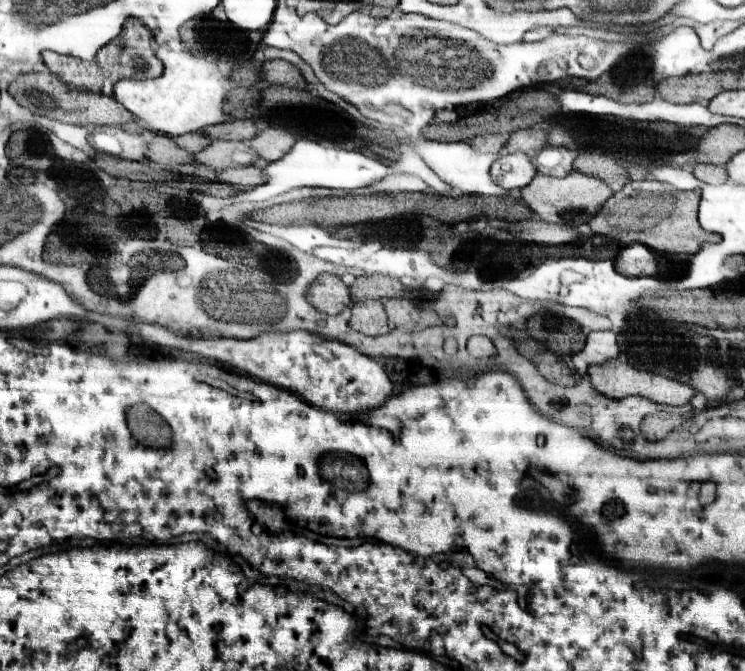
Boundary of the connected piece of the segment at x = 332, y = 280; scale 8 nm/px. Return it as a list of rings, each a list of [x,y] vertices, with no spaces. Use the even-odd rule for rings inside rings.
[[[320,274],[308,290],[308,302],[324,314],[340,314],[352,300],[350,290],[340,276]]]

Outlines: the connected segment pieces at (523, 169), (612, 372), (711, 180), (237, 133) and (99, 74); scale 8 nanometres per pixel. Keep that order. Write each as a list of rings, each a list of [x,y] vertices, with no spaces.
[[[524,152],[504,154],[490,168],[490,176],[494,178],[494,182],[506,190],[522,188],[522,186],[530,184],[534,174],[536,174],[536,170],[534,170],[532,158]]]
[[[610,360],[606,364],[596,364],[596,366],[590,366],[588,368],[588,374],[592,378],[592,384],[598,392],[606,394],[608,398],[624,398],[624,396],[630,396],[630,394],[638,394],[638,396],[644,396],[648,400],[654,400],[654,402],[660,402],[660,404],[668,404],[668,406],[682,406],[686,402],[690,402],[690,398],[694,396],[694,388],[678,382],[678,380],[670,380],[666,376],[660,376],[660,374],[650,374],[650,372],[644,372],[644,370],[638,370],[622,360]]]
[[[710,164],[694,166],[694,176],[702,182],[708,182],[708,184],[722,184],[728,178],[724,166],[710,166]]]
[[[232,120],[232,122],[222,122],[216,126],[208,126],[204,130],[208,138],[212,140],[250,140],[254,134],[258,134],[258,126],[254,120]]]
[[[132,20],[132,22],[134,22],[134,26],[132,26],[130,36],[114,38],[112,42],[102,46],[102,50],[90,62],[70,58],[70,56],[58,56],[58,54],[52,54],[52,52],[44,52],[44,62],[50,66],[50,70],[54,74],[58,74],[58,78],[62,82],[66,82],[68,86],[74,86],[78,90],[88,90],[88,92],[100,92],[104,82],[118,82],[118,80],[124,80],[124,78],[134,78],[134,80],[156,78],[156,76],[162,74],[164,66],[158,60],[158,56],[154,54],[152,34],[138,20]]]

